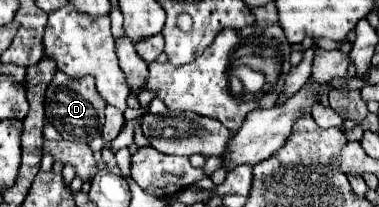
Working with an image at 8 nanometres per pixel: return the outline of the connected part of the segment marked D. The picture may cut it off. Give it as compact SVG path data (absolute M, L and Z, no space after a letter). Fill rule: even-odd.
M56 71L52 83L46 91L46 121L62 135L62 137L74 137L80 141L90 141L94 137L100 137L100 129L104 127L104 109L106 101L100 97L94 85L94 77L84 75L82 79L70 79L62 71Z

